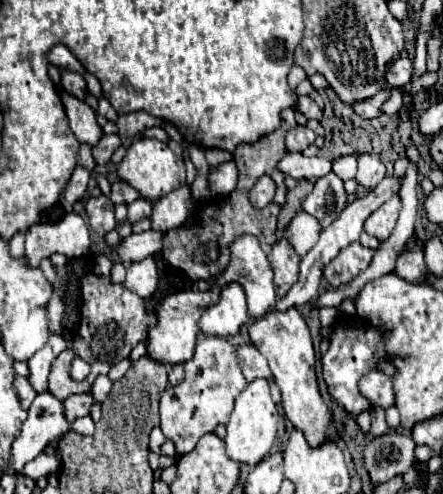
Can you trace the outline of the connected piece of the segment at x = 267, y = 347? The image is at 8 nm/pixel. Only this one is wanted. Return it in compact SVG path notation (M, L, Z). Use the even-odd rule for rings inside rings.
M296 308L282 312L282 314L278 314L274 310L272 314L256 320L248 328L248 332L250 332L252 344L268 360L272 378L282 392L282 408L284 408L286 418L292 422L292 426L296 430L300 430L304 434L308 444L312 448L318 448L324 442L336 440L336 436L346 432L346 426L336 420L334 412L324 404L322 394L318 390L318 376L314 372L316 352L314 352L314 346L312 346L308 326L306 326L304 318L300 316L300 312Z

